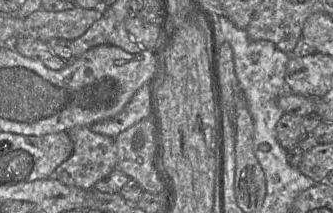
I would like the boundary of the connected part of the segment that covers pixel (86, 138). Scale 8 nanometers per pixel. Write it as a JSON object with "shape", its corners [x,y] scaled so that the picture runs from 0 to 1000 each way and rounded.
{"shape":[[[267,592],[219,596],[201,624],[219,667],[219,714],[165,793],[159,826],[195,869],[279,887],[288,854],[351,784],[345,648],[279,624]]]}

